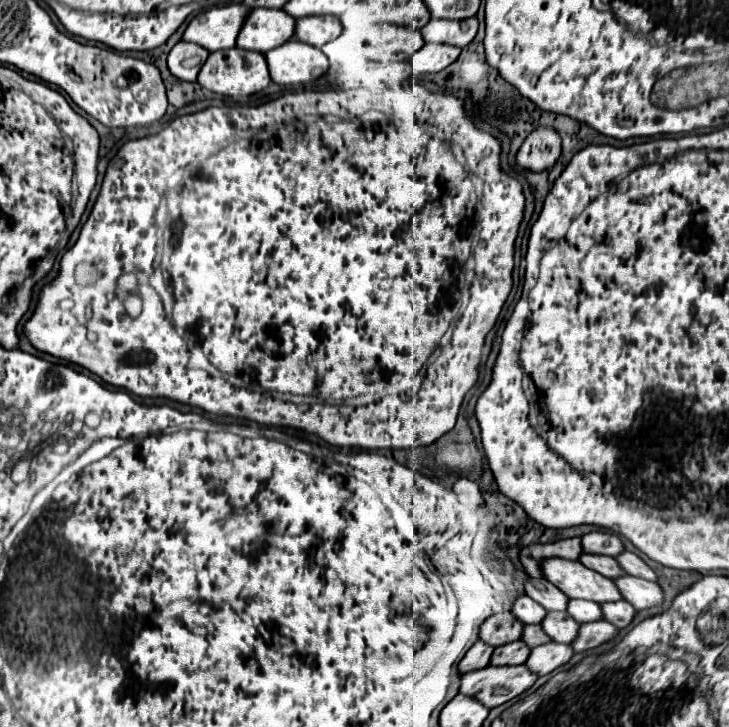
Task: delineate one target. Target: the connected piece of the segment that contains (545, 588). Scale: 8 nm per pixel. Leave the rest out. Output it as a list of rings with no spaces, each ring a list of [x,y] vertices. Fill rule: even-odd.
[[[527,580],[525,592],[547,610],[567,610],[569,598],[563,596],[563,592],[559,592],[559,588],[555,588],[549,580]]]

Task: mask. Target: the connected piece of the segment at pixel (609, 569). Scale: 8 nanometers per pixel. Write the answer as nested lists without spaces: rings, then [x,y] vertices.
[[[583,554],[581,556],[581,564],[597,570],[599,574],[607,576],[607,578],[615,578],[615,576],[623,576],[623,568],[619,568],[619,562],[613,560],[611,556],[597,556],[597,554]]]

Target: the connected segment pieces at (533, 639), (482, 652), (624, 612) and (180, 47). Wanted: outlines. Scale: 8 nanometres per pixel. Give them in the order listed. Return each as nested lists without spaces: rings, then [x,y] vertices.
[[[537,624],[537,626],[525,626],[523,628],[523,640],[527,642],[529,648],[535,648],[539,644],[547,644],[549,642],[549,636],[543,632],[543,628]]]
[[[477,642],[473,644],[467,654],[463,656],[463,660],[459,662],[459,672],[465,674],[465,672],[473,672],[473,670],[481,670],[485,666],[489,666],[489,660],[491,660],[491,654],[493,654],[493,648],[485,642]]]
[[[619,600],[619,602],[613,602],[613,604],[601,604],[601,610],[605,614],[605,620],[615,624],[617,628],[629,626],[631,620],[637,614],[637,610],[631,604],[627,604],[625,600]]]
[[[177,42],[173,46],[173,50],[169,52],[169,70],[173,76],[187,80],[187,82],[195,82],[197,74],[201,70],[201,64],[207,60],[209,50],[205,50],[199,44],[193,42]]]

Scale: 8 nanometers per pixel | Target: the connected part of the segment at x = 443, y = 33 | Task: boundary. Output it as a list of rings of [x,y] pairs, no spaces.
[[[477,18],[469,20],[431,20],[427,26],[421,28],[425,42],[443,42],[451,46],[467,46],[477,34],[479,22]]]

